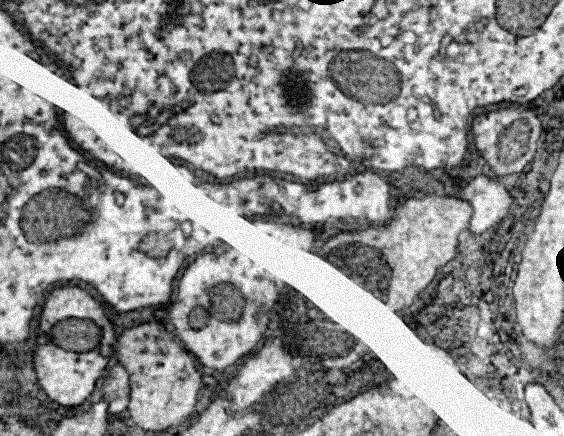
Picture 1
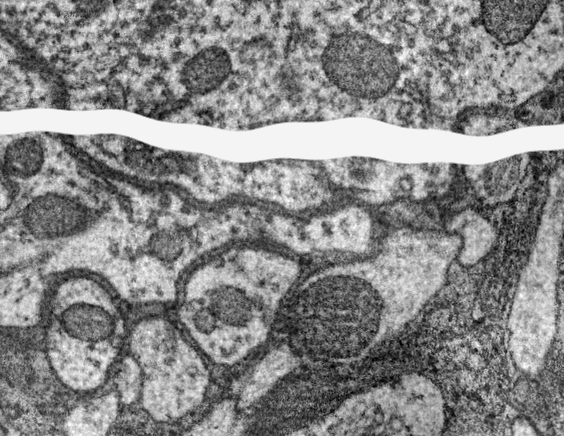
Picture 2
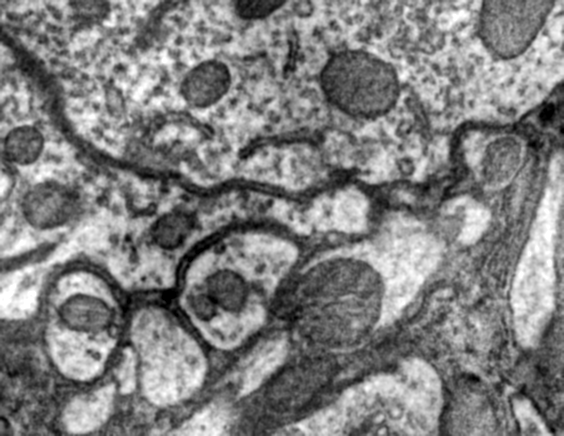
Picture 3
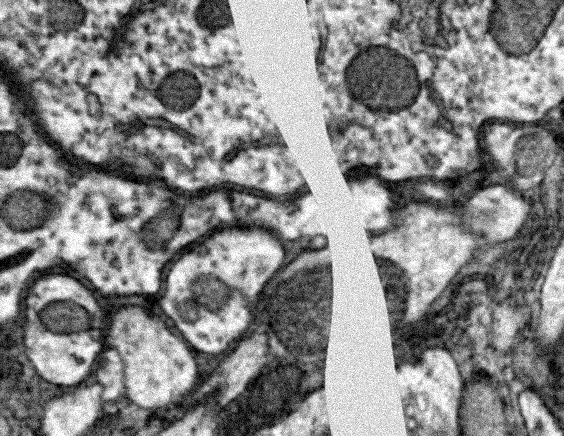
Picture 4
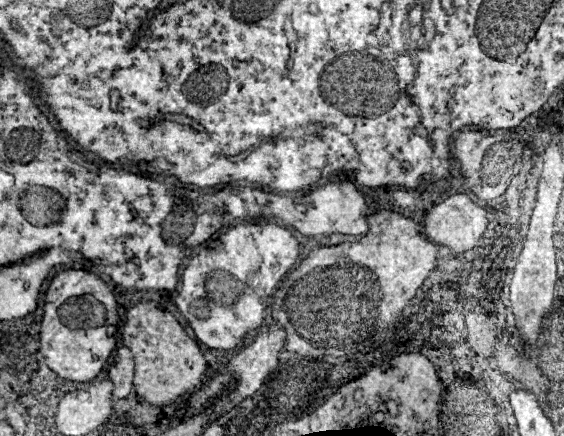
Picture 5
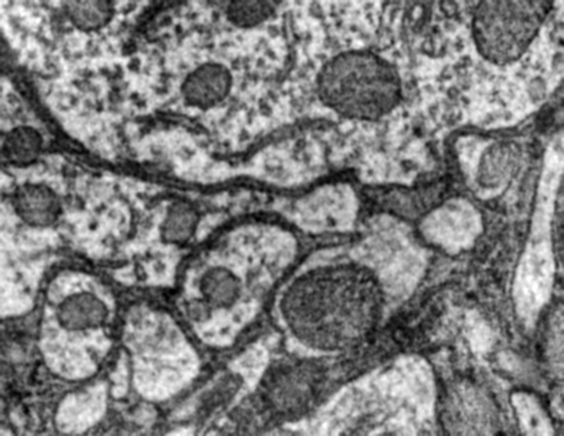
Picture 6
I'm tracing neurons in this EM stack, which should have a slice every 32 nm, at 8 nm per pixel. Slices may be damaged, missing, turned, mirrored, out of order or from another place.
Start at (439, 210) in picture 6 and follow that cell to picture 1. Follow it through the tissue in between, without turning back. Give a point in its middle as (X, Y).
(491, 202)

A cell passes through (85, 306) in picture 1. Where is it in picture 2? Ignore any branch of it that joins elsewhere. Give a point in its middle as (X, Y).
(85, 292)

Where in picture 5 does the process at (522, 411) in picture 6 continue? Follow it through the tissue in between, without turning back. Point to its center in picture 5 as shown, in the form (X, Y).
(538, 433)

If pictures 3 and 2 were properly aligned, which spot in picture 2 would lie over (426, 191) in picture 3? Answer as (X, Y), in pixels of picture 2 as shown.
(425, 209)

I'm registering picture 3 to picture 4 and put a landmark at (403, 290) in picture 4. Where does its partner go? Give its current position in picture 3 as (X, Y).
(377, 296)

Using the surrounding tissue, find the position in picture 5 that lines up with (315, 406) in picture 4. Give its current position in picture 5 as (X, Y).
(350, 398)

